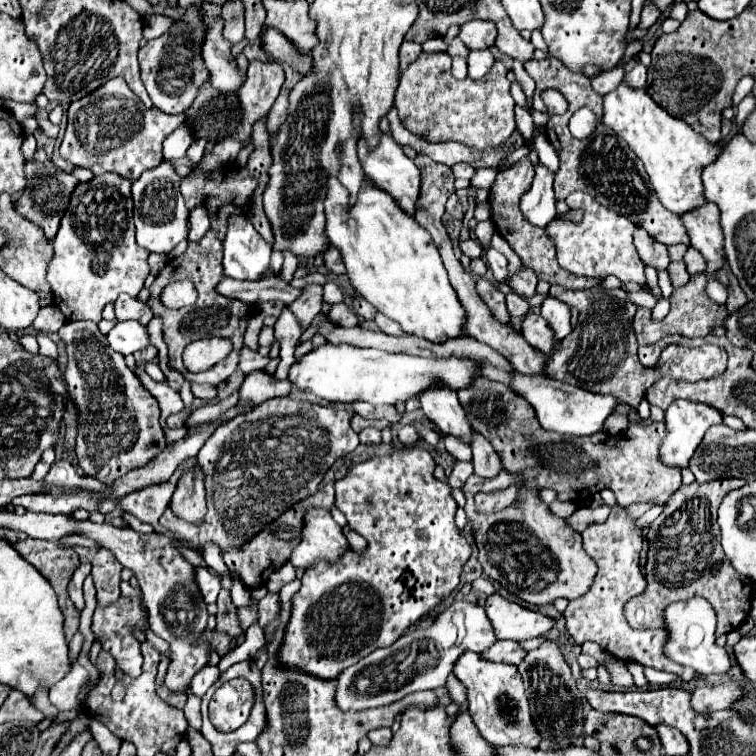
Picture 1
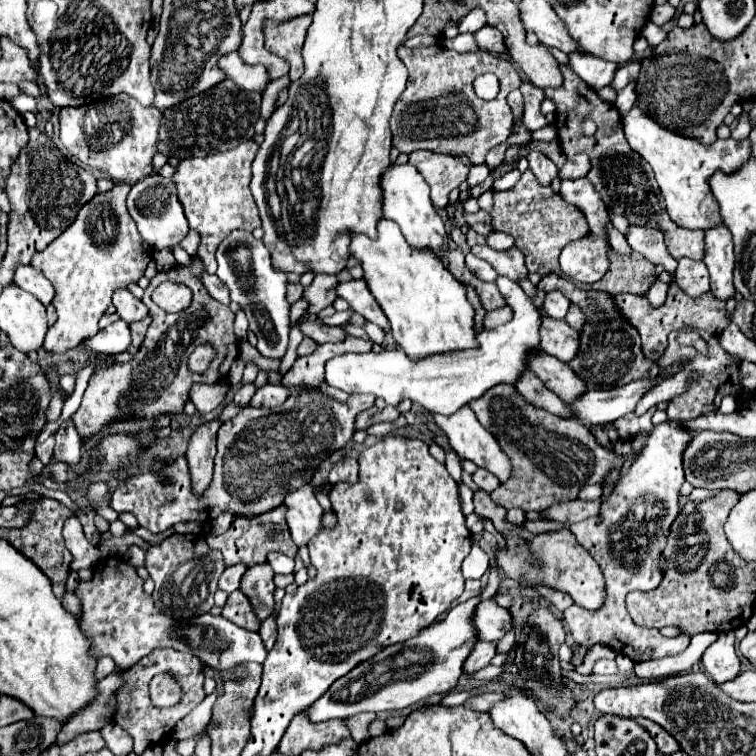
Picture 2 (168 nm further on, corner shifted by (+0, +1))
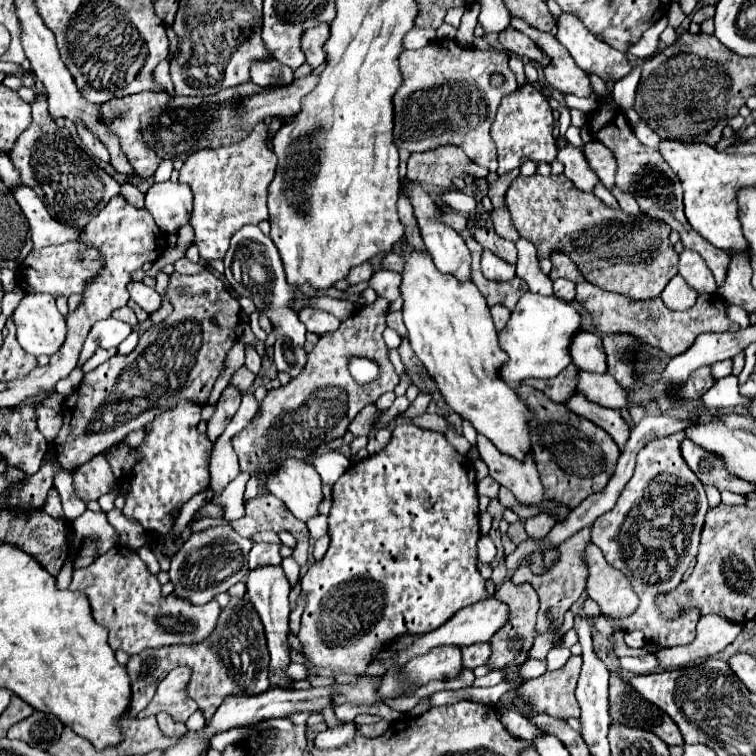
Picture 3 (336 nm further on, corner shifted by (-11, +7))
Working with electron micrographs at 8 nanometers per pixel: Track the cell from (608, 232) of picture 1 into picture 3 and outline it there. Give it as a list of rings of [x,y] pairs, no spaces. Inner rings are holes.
[[[564,145],[560,151],[558,151],[558,157],[556,157],[560,163],[564,163],[564,175],[576,185],[580,187],[582,191],[588,191],[592,193],[594,185],[598,183],[598,177],[596,173],[590,169],[586,157],[584,157],[584,151],[574,147],[574,145]]]

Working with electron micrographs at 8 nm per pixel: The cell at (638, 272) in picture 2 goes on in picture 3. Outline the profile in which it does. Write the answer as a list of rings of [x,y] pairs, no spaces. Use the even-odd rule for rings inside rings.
[[[520,175],[516,181],[512,181],[506,193],[506,207],[512,215],[512,223],[518,229],[518,233],[530,243],[534,243],[538,251],[538,259],[550,257],[554,249],[564,251],[568,257],[574,255],[574,263],[582,271],[584,279],[588,279],[590,283],[596,283],[606,291],[622,293],[632,299],[660,297],[662,289],[678,273],[678,253],[670,243],[672,229],[664,221],[636,219],[634,215],[622,209],[606,207],[596,195],[584,193],[578,187],[574,187],[574,183],[566,175],[550,175],[550,177]]]

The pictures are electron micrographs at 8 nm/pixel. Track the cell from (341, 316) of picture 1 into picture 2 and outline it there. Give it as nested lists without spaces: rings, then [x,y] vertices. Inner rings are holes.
[[[365,321],[363,323],[363,329],[365,329],[365,333],[369,335],[369,339],[373,341],[373,343],[383,343],[383,339],[385,339],[385,333],[383,333],[383,329],[379,329],[379,327],[375,327],[373,323],[369,323],[369,321]]]

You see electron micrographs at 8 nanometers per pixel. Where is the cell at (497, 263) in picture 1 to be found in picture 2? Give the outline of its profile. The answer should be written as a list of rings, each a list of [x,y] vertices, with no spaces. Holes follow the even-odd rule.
[[[497,277],[499,293],[513,309],[513,319],[497,329],[481,331],[477,335],[477,349],[465,349],[457,353],[435,353],[421,361],[409,361],[403,349],[383,349],[379,353],[343,353],[327,361],[325,381],[347,393],[369,393],[385,399],[387,405],[397,407],[403,399],[411,399],[423,405],[427,411],[451,415],[469,401],[481,397],[497,383],[515,383],[523,369],[527,369],[527,355],[539,349],[539,325],[541,313],[535,309],[523,289],[509,281],[509,277]]]

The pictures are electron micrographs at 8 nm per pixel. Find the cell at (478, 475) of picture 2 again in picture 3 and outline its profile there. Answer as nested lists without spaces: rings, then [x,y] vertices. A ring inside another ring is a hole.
[[[484,477],[478,481],[478,495],[484,495],[488,499],[496,499],[498,489],[500,489],[500,485],[492,477]]]

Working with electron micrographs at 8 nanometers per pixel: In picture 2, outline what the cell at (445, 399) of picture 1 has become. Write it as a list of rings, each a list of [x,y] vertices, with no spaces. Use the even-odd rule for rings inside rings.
[[[461,407],[461,411],[457,411],[457,413],[449,415],[449,417],[441,417],[439,413],[431,413],[431,415],[433,415],[435,423],[445,431],[451,449],[453,449],[461,459],[471,459],[477,467],[483,467],[483,469],[495,473],[501,483],[511,477],[511,465],[509,465],[507,455],[501,451],[497,439],[477,421],[477,417],[471,413],[469,407]]]

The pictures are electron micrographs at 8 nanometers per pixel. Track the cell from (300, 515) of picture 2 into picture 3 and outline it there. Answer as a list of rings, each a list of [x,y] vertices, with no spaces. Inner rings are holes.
[[[282,459],[272,477],[268,477],[266,487],[272,495],[282,499],[300,521],[308,521],[318,513],[318,505],[322,501],[322,481],[308,461]]]

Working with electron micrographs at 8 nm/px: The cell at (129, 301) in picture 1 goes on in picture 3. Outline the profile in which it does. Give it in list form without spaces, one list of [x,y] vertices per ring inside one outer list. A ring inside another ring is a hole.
[[[130,281],[128,293],[130,293],[130,299],[136,301],[148,313],[154,313],[160,307],[160,295],[140,281]]]

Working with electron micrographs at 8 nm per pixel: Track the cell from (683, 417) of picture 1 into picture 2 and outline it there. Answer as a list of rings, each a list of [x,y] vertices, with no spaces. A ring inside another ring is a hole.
[[[665,421],[661,425],[655,425],[641,455],[633,461],[631,469],[617,481],[613,493],[603,501],[599,515],[569,527],[575,533],[577,541],[601,565],[605,575],[605,603],[601,605],[601,609],[587,611],[579,605],[571,605],[567,611],[563,611],[563,619],[575,643],[583,647],[607,645],[615,653],[623,653],[635,663],[661,659],[667,655],[679,655],[687,649],[689,637],[685,635],[663,637],[659,629],[637,627],[625,609],[625,595],[635,589],[651,591],[661,583],[663,573],[659,567],[659,555],[665,547],[669,525],[681,509],[679,487],[685,481],[683,451],[691,439],[693,433],[685,433],[685,429],[677,425],[677,421]]]

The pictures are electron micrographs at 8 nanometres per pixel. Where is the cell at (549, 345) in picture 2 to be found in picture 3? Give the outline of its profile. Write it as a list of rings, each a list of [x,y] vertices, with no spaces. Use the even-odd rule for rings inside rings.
[[[580,331],[572,339],[572,363],[588,373],[606,373],[606,355],[602,339],[592,331]]]

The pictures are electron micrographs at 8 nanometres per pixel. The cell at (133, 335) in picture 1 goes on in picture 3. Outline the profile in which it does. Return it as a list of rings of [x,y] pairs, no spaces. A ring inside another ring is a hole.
[[[104,319],[100,323],[94,323],[94,327],[90,329],[88,339],[84,343],[78,365],[84,365],[86,359],[96,351],[96,347],[106,347],[106,349],[118,347],[130,335],[130,331],[132,331],[132,327],[118,319]]]

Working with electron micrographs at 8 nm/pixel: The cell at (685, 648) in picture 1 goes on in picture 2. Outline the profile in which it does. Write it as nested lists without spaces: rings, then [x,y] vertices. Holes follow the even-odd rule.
[[[723,633],[701,657],[705,671],[717,681],[729,681],[739,673],[739,657],[735,653],[735,635]]]

